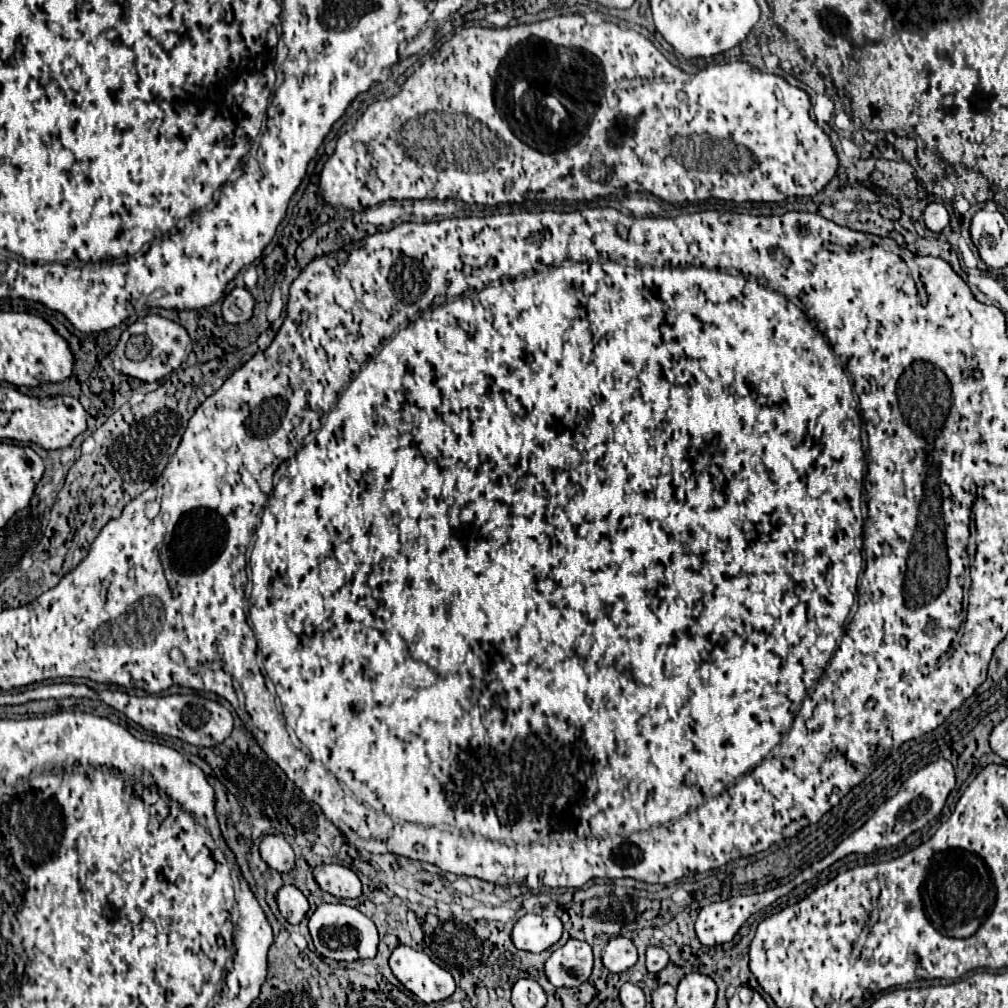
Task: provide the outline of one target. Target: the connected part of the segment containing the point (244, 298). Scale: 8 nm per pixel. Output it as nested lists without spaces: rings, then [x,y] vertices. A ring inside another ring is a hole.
[[[233,288],[223,300],[223,318],[231,324],[247,322],[253,316],[253,304],[253,296],[247,292],[247,288]]]

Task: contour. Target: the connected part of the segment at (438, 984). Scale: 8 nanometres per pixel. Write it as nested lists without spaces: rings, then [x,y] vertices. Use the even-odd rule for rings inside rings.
[[[397,946],[389,958],[389,966],[395,978],[425,1004],[441,1002],[455,992],[453,976],[421,950]]]

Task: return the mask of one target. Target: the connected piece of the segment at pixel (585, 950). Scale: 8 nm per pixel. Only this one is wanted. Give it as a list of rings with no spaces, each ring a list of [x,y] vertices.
[[[569,940],[545,962],[545,976],[553,986],[577,988],[591,976],[591,970],[593,952],[591,946],[583,940]]]

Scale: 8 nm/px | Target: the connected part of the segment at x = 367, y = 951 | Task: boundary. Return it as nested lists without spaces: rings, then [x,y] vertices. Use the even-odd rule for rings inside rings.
[[[321,904],[309,920],[309,932],[313,938],[315,950],[325,958],[353,962],[361,958],[375,958],[377,954],[379,936],[373,920],[369,920],[357,908],[351,908],[347,904]]]

